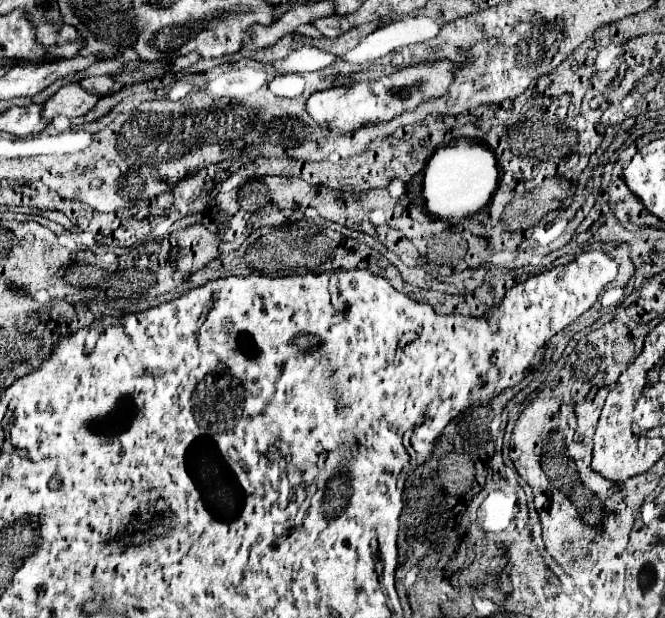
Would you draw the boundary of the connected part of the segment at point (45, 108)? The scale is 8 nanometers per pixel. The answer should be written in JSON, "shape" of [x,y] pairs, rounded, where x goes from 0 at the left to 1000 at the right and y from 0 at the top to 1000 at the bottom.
{"shape":[[[111,133],[111,136],[90,142],[81,155],[75,155],[63,168],[60,188],[69,197],[78,197],[90,184],[102,191],[117,191],[117,188],[126,188],[144,165],[147,165],[147,155],[132,152],[129,146],[117,139],[117,133]]]}

